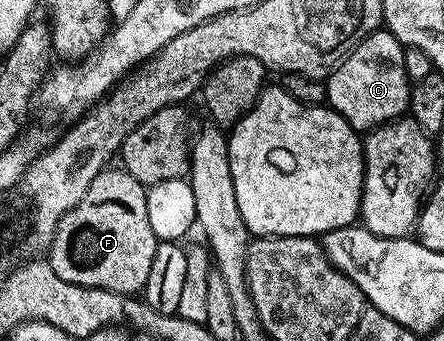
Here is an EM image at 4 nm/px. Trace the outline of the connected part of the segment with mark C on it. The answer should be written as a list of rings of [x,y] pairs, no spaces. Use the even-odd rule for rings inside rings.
[[[379,31],[368,35],[358,45],[360,48],[351,57],[348,55],[334,69],[333,75],[330,77],[330,80],[332,79],[331,92],[335,95],[336,106],[345,115],[351,116],[351,120],[355,124],[378,126],[402,117],[406,113],[403,111],[406,108],[408,111],[409,108],[409,88],[407,92],[409,77],[404,68],[405,48],[390,32]]]

